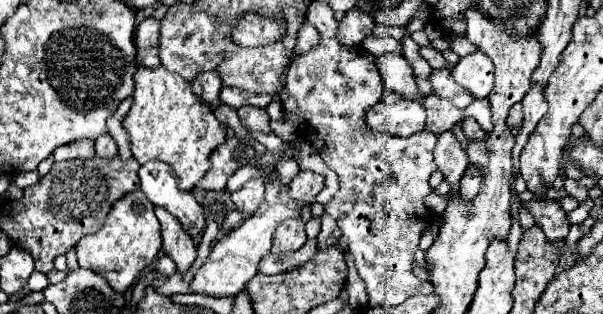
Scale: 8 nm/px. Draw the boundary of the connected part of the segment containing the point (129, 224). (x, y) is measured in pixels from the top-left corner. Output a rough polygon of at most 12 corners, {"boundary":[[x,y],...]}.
{"boundary":[[140,189],[76,245],[78,265],[124,293],[162,249]]}

